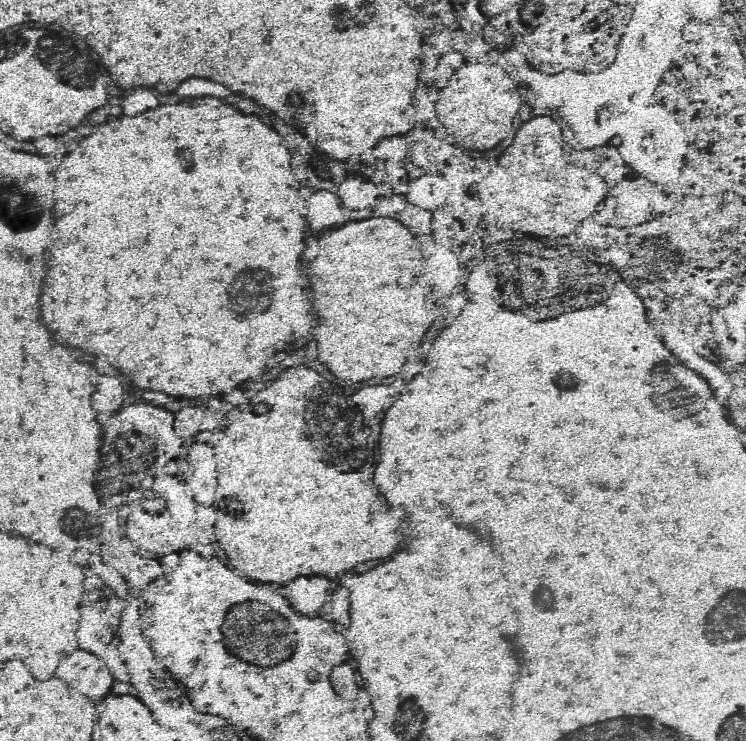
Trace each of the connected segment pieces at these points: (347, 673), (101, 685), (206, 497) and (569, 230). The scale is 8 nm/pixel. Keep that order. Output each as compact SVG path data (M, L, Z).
M341 664L341 666L333 668L331 682L333 682L333 692L337 694L337 698L355 700L355 696L357 696L357 678L355 678L355 672L347 664Z
M79 648L61 658L55 676L63 680L73 692L79 692L91 700L103 696L111 684L111 676L103 662L95 654Z
M193 444L187 452L187 458L181 466L181 478L185 486L191 490L193 500L201 506L211 506L215 496L215 468L211 460L211 452L205 444Z
M533 116L519 128L515 142L505 150L501 162L487 174L479 190L483 218L487 224L513 232L521 230L523 234L535 236L567 236L573 234L579 222L593 214L597 202L609 194L609 184L593 168L579 168L569 164L563 156L563 146L565 142L561 126L549 116Z

